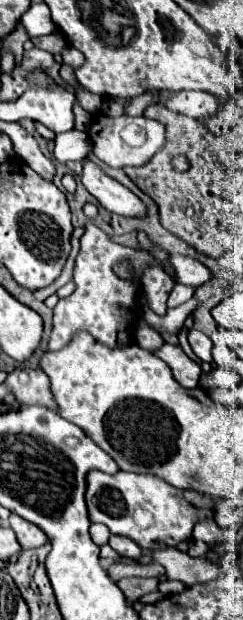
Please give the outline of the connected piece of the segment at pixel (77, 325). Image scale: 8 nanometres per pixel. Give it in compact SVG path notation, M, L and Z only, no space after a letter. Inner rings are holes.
M86 225L86 233L80 239L80 253L78 253L76 265L74 265L76 291L70 297L60 299L58 305L54 307L54 329L50 335L48 351L62 349L80 331L90 333L96 341L100 341L108 347L132 345L138 319L142 317L142 307L138 307L142 275L144 275L144 269L150 265L160 265L164 271L166 271L166 267L172 267L174 281L182 283L182 285L202 285L210 279L210 271L192 257L174 255L168 261L158 261L152 253L118 245L108 235L104 235L104 231L100 231L96 225ZM118 263L128 263L134 277L122 279L114 271L114 265L118 265Z

